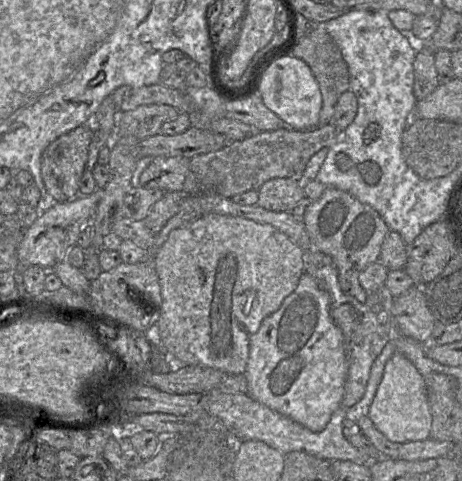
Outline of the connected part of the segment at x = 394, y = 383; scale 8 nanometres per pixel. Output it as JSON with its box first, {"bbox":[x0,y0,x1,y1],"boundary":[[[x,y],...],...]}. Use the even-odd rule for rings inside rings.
{"bbox":[368,352,432,443],"boundary":[[[395,352],[386,362],[368,417],[377,430],[392,442],[406,443],[430,437],[432,415],[424,376],[403,354]]]}

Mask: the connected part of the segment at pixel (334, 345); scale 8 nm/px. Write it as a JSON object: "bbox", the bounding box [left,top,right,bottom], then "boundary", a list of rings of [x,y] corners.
{"bbox":[244,272,347,432],"boundary":[[[304,272],[296,289],[284,299],[277,311],[264,318],[258,331],[250,338],[249,358],[244,372],[247,394],[312,432],[320,432],[332,413],[341,406],[347,370],[343,334],[331,318],[329,295],[312,276]]]}

